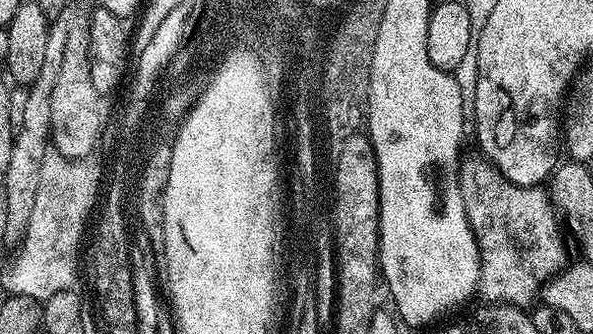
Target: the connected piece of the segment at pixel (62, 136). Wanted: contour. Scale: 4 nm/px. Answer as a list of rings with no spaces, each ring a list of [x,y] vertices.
[[[73,24],[63,50],[63,62],[58,79],[55,80],[54,93],[50,106],[51,148],[63,149],[77,159],[87,159],[97,152],[104,132],[106,112],[105,98],[94,87],[94,79],[90,79],[90,35],[87,24]]]

